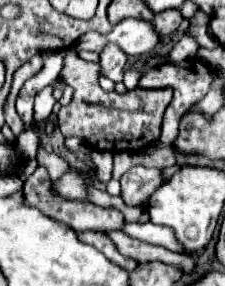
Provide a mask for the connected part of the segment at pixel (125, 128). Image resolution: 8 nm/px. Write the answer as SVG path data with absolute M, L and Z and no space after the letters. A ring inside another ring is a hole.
M70 48L64 59L64 66L59 78L73 88L70 104L60 109L57 121L60 132L70 138L78 136L96 150L114 150L114 152L134 152L152 144L160 136L162 112L170 104L170 88L144 90L134 88L128 94L120 96L116 92L104 92L99 84L100 66L76 56L76 50Z

